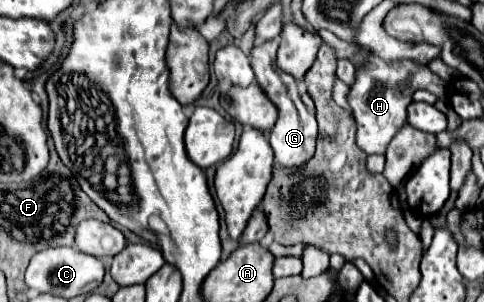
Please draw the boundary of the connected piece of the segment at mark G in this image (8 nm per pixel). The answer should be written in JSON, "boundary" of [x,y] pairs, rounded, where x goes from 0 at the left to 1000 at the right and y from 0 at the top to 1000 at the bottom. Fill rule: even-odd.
{"boundary":[[[576,129],[527,149],[519,169],[519,215],[523,215],[535,288],[548,301],[556,334],[564,334],[564,348],[572,348],[572,368],[576,368],[572,407],[564,414],[560,447],[556,447],[556,474],[568,507],[568,540],[597,560],[597,553],[626,546],[647,513],[651,460],[655,460],[655,401],[651,401],[651,381],[643,381],[634,368],[634,354],[626,348],[626,334],[618,328],[614,268],[601,248],[581,242],[581,228],[572,228],[572,215],[568,215],[572,156],[576,156]]]}

